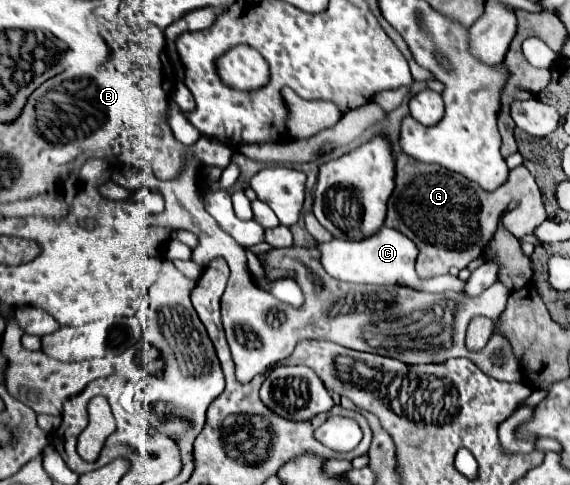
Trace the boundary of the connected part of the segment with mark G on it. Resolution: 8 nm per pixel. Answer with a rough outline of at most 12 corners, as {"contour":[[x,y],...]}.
{"contour":[[396,155],[386,227],[420,279],[478,259],[498,209],[542,195],[528,169],[494,193]]}

